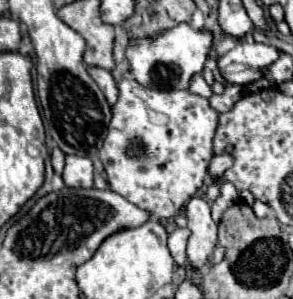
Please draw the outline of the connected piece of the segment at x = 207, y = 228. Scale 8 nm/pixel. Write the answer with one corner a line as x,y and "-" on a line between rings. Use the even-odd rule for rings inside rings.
193,196
185,206
187,228
191,230
187,244
187,258
193,268
201,270
217,246
217,224
211,218
211,204
199,196

